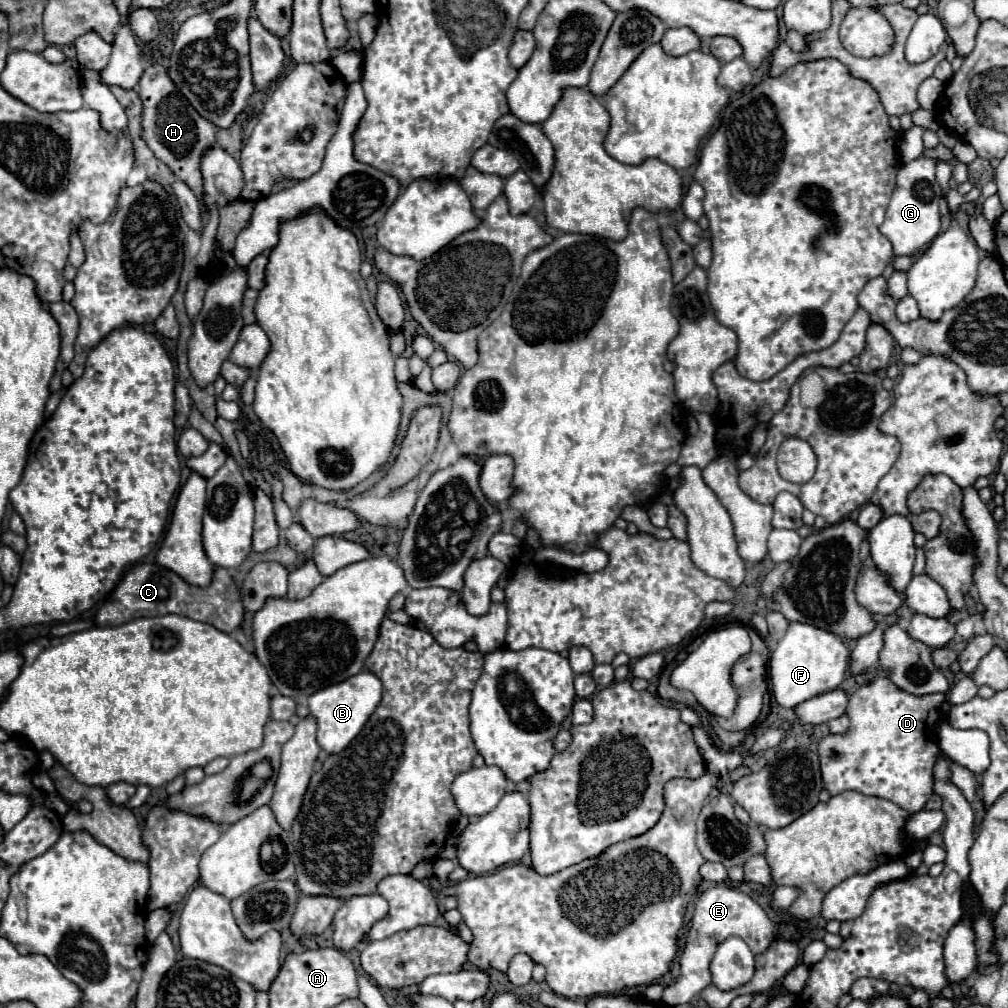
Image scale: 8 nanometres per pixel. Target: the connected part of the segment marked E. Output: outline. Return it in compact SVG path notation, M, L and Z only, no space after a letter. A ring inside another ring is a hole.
M719 883L719 885L705 889L695 903L695 913L691 919L687 945L685 945L685 951L681 957L681 975L679 975L677 983L673 983L671 987L667 987L663 991L663 1003L671 1005L671 1007L691 1003L711 983L711 973L709 973L711 957L713 957L717 945L731 935L741 937L751 947L751 951L755 955L759 955L775 941L775 925L767 917L767 913L749 895Z

